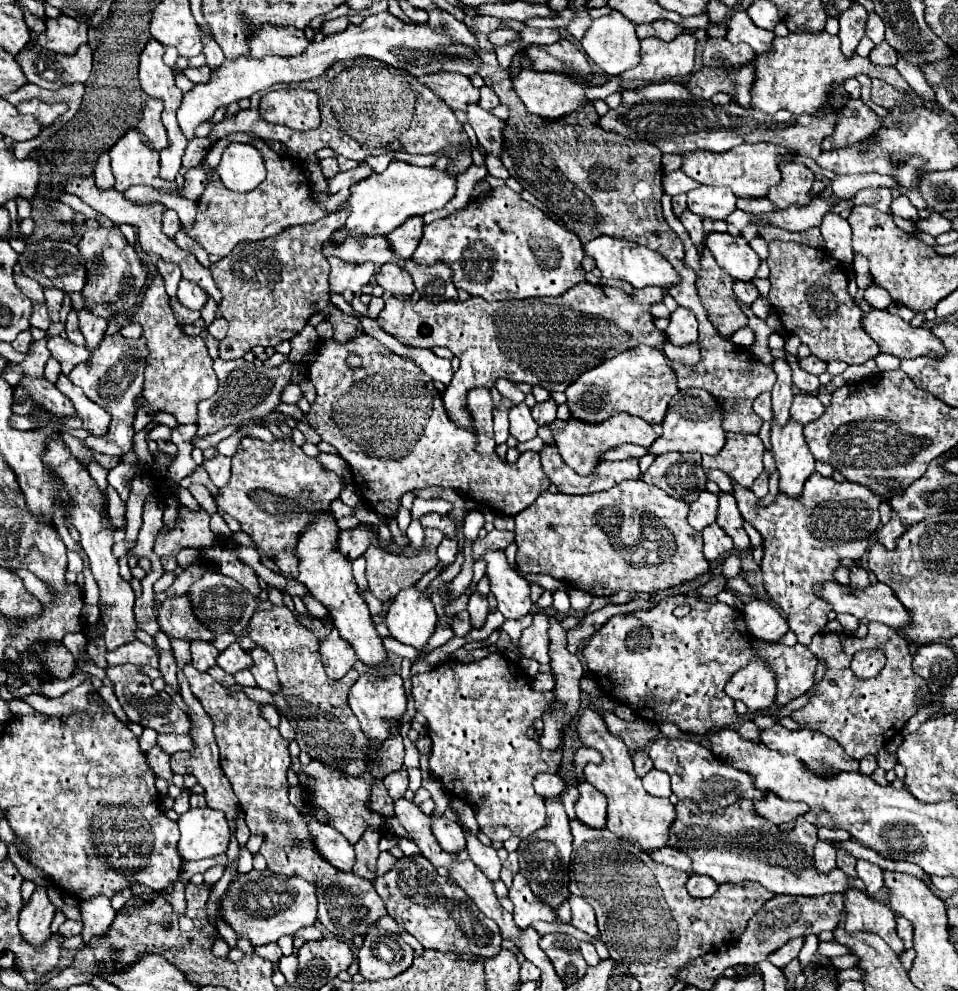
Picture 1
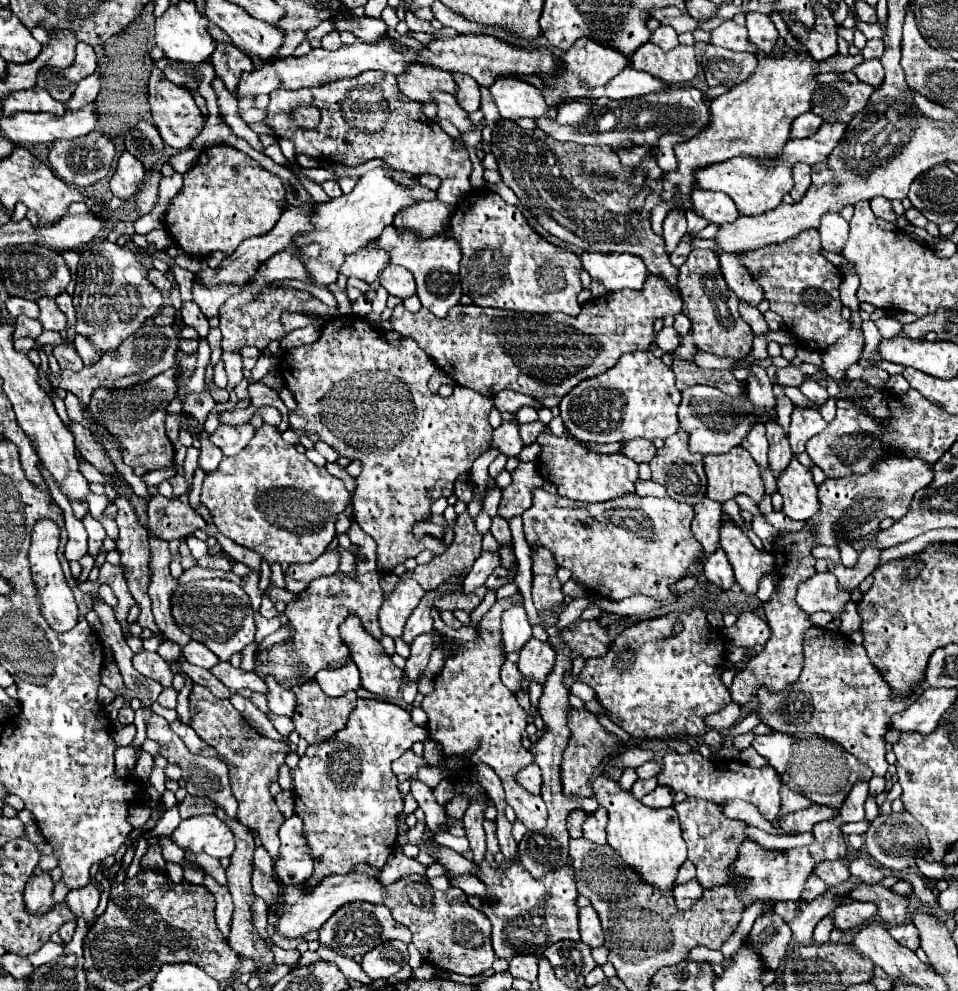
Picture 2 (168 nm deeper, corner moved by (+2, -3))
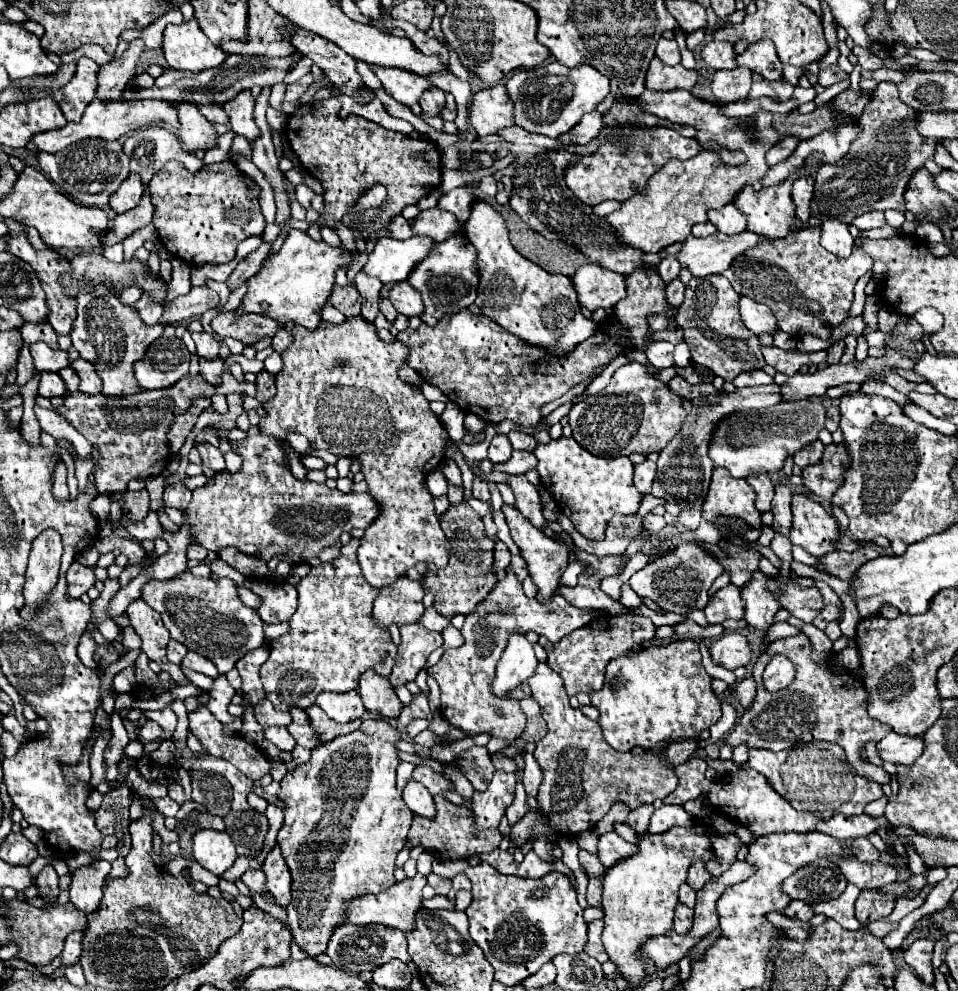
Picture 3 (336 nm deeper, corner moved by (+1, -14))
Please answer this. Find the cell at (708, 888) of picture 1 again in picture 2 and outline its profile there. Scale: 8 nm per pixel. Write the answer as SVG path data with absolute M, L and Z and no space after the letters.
M696 878L690 880L690 882L686 882L686 884L678 884L678 886L674 888L676 906L682 908L682 910L692 908L692 906L702 898L702 892L704 892L704 888L702 888L702 884L700 884Z

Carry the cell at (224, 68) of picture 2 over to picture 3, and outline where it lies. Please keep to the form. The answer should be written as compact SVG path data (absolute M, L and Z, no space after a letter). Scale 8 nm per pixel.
M241 91L233 101L227 101L223 105L223 111L229 115L231 131L235 135L243 135L251 143L257 137L261 137L261 129L257 127L253 117L253 107L255 107L255 101L251 91Z

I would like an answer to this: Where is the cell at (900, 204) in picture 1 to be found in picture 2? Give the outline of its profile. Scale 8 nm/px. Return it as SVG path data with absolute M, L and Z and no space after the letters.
M874 198L874 200L870 202L870 206L872 206L872 212L874 212L876 216L880 216L880 218L884 218L884 220L888 220L888 222L896 222L896 220L898 220L896 212L892 210L890 200L886 200L886 198Z

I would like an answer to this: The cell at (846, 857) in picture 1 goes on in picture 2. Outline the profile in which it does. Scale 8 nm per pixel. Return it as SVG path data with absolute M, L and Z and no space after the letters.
M842 858L836 862L822 862L822 864L818 864L818 868L814 868L814 874L822 876L828 886L836 886L836 884L850 880L848 866L850 866L848 858Z

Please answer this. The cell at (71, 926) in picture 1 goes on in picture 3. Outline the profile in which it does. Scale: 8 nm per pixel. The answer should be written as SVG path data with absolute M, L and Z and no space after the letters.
M75 931L75 933L71 933L71 935L65 939L65 949L63 949L63 953L61 953L61 961L63 961L65 965L75 965L75 963L79 963L79 957L81 957L81 937L83 937L83 933Z

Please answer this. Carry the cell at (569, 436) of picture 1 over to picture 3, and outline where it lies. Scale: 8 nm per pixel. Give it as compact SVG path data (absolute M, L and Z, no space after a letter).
M643 461L639 465L635 465L635 487L639 489L641 495L649 495L651 493L651 485L655 479L655 463L653 461Z

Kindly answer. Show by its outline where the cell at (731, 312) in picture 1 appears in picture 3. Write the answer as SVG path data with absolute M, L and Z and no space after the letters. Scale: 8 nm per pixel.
M707 275L703 279L691 279L685 289L685 299L683 299L681 307L677 309L675 323L683 329L683 339L691 349L691 361L697 365L703 365L713 375L723 377L725 381L733 381L743 371L753 371L753 369L765 367L761 343L759 343L757 335L751 335L751 331L747 331L747 327L743 327L743 321L739 317L739 295L735 295L731 283L727 283L727 279L723 275Z

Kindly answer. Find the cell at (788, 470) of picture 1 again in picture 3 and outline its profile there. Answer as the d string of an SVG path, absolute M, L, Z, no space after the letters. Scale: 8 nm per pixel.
M793 495L793 527L791 543L803 547L807 553L819 557L829 551L835 551L835 545L841 539L839 525L825 507L811 501L807 495Z

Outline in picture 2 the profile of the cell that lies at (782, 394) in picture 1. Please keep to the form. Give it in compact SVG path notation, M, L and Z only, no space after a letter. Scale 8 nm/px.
M766 420L766 422L768 422L766 424L766 434L768 434L768 442L770 442L768 458L770 458L770 466L774 470L774 476L778 476L778 472L784 470L790 464L792 450L790 450L788 438L786 438L780 422L778 420Z

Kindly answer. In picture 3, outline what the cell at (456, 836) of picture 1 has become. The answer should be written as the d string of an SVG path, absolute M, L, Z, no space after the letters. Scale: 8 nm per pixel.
M415 779L407 781L407 785L403 789L403 801L417 815L423 815L423 817L435 815L435 803L433 803L431 793L421 783L417 783Z

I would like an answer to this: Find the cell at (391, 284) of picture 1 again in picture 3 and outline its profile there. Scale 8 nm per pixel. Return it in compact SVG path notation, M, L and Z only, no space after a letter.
M407 281L397 283L391 291L389 291L389 299L393 303L393 307L397 309L397 313L405 315L405 317L421 317L423 315L423 301L419 291L415 291Z

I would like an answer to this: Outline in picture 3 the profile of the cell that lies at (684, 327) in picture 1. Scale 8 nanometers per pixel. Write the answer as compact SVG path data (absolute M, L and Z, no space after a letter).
M665 341L649 343L647 349L645 349L645 355L647 355L649 363L651 363L657 371L675 365L675 363L673 363L673 345L671 345L671 343L665 343Z

